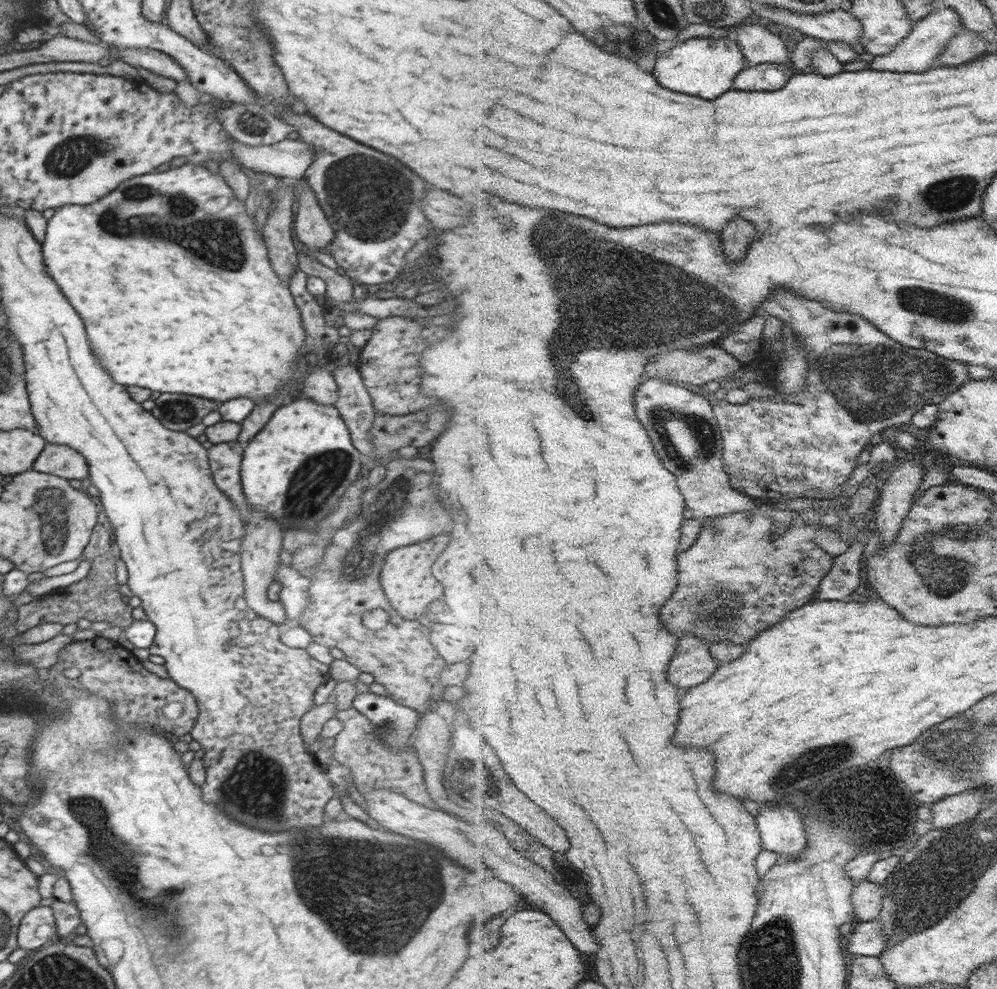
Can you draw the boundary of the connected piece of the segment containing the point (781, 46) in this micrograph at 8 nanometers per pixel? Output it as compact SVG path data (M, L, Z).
M742 24L735 28L735 37L742 45L749 66L764 63L789 64L792 60L788 44L771 26Z

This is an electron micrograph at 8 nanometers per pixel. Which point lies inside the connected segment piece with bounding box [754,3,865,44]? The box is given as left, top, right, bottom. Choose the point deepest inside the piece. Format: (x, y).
(840, 24)

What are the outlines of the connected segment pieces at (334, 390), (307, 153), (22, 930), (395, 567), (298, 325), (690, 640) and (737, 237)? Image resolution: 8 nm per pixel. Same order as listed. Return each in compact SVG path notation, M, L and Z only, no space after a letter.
M326 362L312 370L306 380L302 392L320 404L334 405L338 400L338 385Z
M231 138L231 154L244 170L301 181L314 158L313 146L300 139L252 147Z
M46 902L36 908L31 908L22 917L17 932L17 943L19 948L28 952L34 951L44 947L44 944L56 935L58 934L53 908Z
M442 534L442 536L430 538L420 544L402 546L402 548L392 550L388 556L385 556L386 560L381 566L379 579L388 602L392 608L396 608L396 612L400 612L400 616L414 620L424 612L424 608L430 602L442 598L442 584L432 576L430 570L432 570L432 562L446 548L446 544L448 544L448 536Z
M184 164L180 168L167 172L152 172L143 176L130 178L116 187L114 192L100 198L92 205L63 205L47 219L46 236L42 242L42 258L47 273L64 292L68 302L80 314L86 326L86 334L90 340L90 348L100 364L110 372L116 384L124 386L140 386L152 392L176 392L176 394L192 394L208 400L226 402L230 398L246 396L246 398L268 398L280 390L282 384L290 382L296 374L292 368L298 360L298 350L304 346L305 330L302 319L288 284L274 272L263 230L258 231L254 214L246 212L246 202L238 201L234 191L220 174L213 174L200 165Z
M686 634L680 639L678 656L670 668L670 682L680 688L680 694L686 696L694 686L700 686L712 679L722 663L714 657L711 644L705 638L695 634Z
M736 216L734 222L730 222L724 230L726 252L730 252L730 258L744 260L758 234L760 234L760 230L754 222L746 220L744 216Z

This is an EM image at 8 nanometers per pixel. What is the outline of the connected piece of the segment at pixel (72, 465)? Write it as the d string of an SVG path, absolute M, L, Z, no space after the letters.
M47 443L44 450L34 461L32 468L36 472L52 474L68 480L86 482L88 467L86 459L66 445L52 445Z

